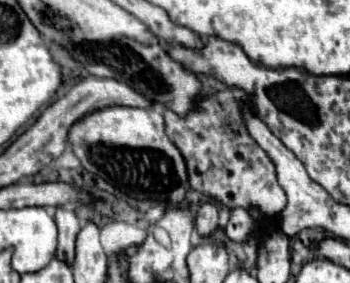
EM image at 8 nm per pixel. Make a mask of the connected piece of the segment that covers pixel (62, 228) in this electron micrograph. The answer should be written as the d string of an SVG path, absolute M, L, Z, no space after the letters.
M56 207L54 219L58 225L58 253L56 253L56 257L62 263L66 263L68 267L72 267L76 237L78 237L78 231L82 229L82 225L70 207Z

